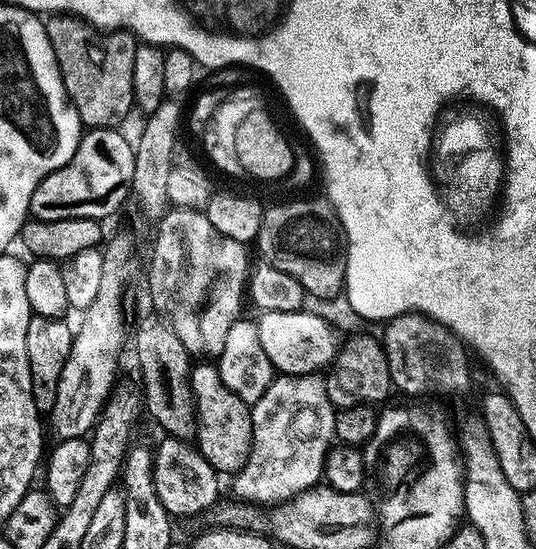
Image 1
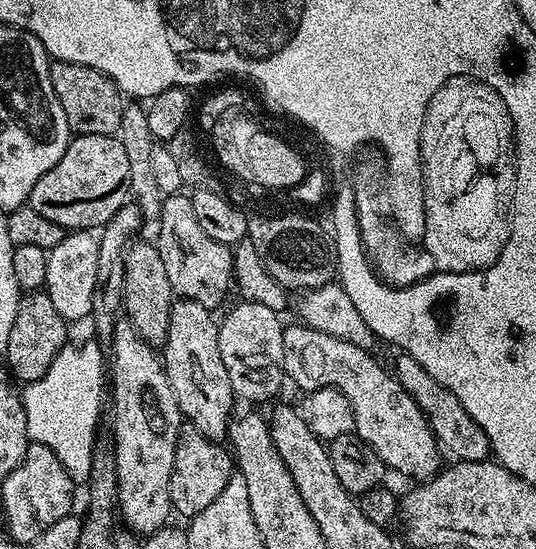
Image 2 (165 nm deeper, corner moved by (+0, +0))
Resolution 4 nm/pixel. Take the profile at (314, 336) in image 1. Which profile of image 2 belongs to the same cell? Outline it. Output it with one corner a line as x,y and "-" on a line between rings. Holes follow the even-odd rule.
293,322
285,327
282,338
284,351
284,370
289,381
304,388
305,393
316,392
320,388
336,388
346,398
354,410
355,434
360,436
388,470
401,472
404,476
413,476
413,481
431,480
441,471
440,452
432,427
424,416
424,411
406,394
406,390
396,381
395,375
388,372
372,357
367,348
354,346
334,334
322,334
306,325

